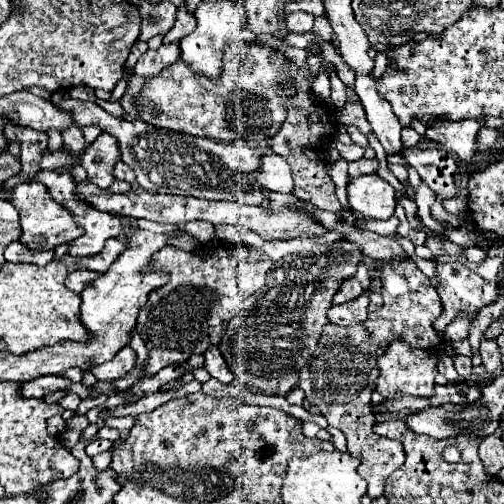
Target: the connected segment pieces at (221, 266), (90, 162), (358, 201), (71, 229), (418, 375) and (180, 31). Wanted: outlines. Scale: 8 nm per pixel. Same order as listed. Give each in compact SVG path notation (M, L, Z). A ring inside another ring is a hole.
M163 247L155 255L155 265L171 273L171 281L149 295L149 301L139 311L137 333L149 351L145 375L153 375L167 365L179 365L193 353L203 353L211 343L219 345L225 323L239 313L239 303L249 299L263 287L271 261L265 257L259 263L245 261L243 247L217 247L211 257L185 253L177 247Z
M101 133L93 143L85 145L85 155L81 157L81 165L87 169L89 181L101 189L107 189L113 181L115 163L121 159L119 143L113 135Z
M379 175L355 177L347 185L349 207L365 219L389 219L395 211L395 189Z
M39 181L15 185L9 201L19 211L19 221L21 221L21 231L23 231L19 241L29 245L31 249L39 249L39 251L41 249L53 249L61 243L71 243L73 239L83 235L83 227L79 227L75 223L75 219L71 217L71 213L63 205L59 205L55 199L51 199L51 193Z
M395 339L383 355L377 359L379 365L379 377L375 381L375 389L381 395L393 395L397 391L409 393L409 395L421 395L421 397L431 397L433 387L435 387L435 375L437 375L437 357L431 351L423 349L413 349L411 345L403 343L403 339Z
M179 7L179 13L177 13L177 19L175 19L175 25L173 29L163 37L163 43L179 43L185 35L189 35L193 29L195 29L195 17L187 13L185 7Z

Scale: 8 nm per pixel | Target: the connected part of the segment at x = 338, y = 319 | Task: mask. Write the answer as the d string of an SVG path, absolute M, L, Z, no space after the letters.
M367 289L363 295L359 295L359 299L351 299L351 303L341 303L341 305L333 305L327 313L329 321L341 327L349 327L355 323L361 323L363 319L367 319L367 307L369 307L369 295L371 289Z

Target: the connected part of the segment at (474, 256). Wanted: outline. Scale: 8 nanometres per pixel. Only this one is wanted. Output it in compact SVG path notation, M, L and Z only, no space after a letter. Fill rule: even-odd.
M471 245L471 247L465 247L461 255L463 255L467 261L479 263L479 261L483 261L483 259L487 257L487 249L483 249L483 247L479 247L479 245Z

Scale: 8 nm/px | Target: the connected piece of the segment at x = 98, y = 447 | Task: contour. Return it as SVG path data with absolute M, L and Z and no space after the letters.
M97 439L97 441L91 441L87 447L85 447L85 453L89 455L89 457L93 457L93 455L99 455L99 453L103 453L103 451L107 451L111 447L111 441L107 441L107 439Z

